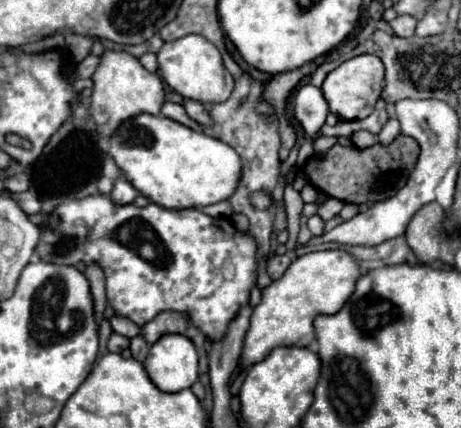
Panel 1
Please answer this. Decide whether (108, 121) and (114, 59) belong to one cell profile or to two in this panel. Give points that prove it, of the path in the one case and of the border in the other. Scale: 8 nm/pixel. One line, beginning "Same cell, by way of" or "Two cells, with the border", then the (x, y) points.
Same cell, by way of (118, 74)

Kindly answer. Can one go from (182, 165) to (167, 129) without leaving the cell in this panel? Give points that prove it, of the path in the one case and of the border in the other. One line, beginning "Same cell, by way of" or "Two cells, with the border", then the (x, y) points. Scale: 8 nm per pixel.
Same cell, by way of (175, 147)

